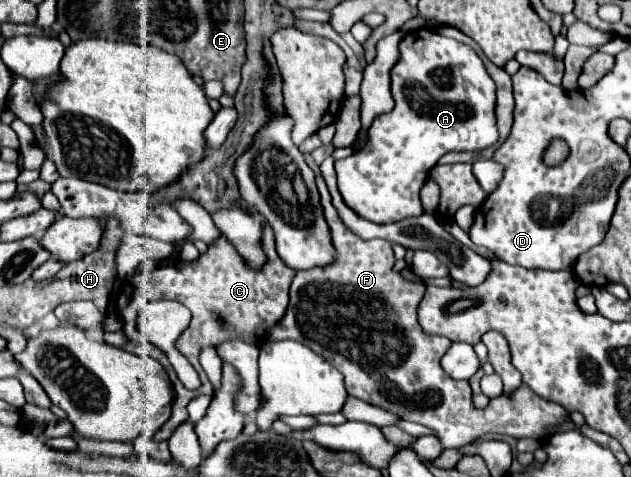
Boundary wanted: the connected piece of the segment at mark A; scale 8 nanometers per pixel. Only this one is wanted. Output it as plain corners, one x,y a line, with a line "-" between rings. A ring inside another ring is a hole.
430,29
410,31
400,43
400,59
392,67
392,97
396,101
394,109
374,119
368,129
366,147
336,161
338,189
346,205
372,223
396,223
406,217
422,215
420,187
426,183
428,171
442,155
450,151
484,151
498,141
494,115
496,87
486,73
482,59
470,45
442,37

